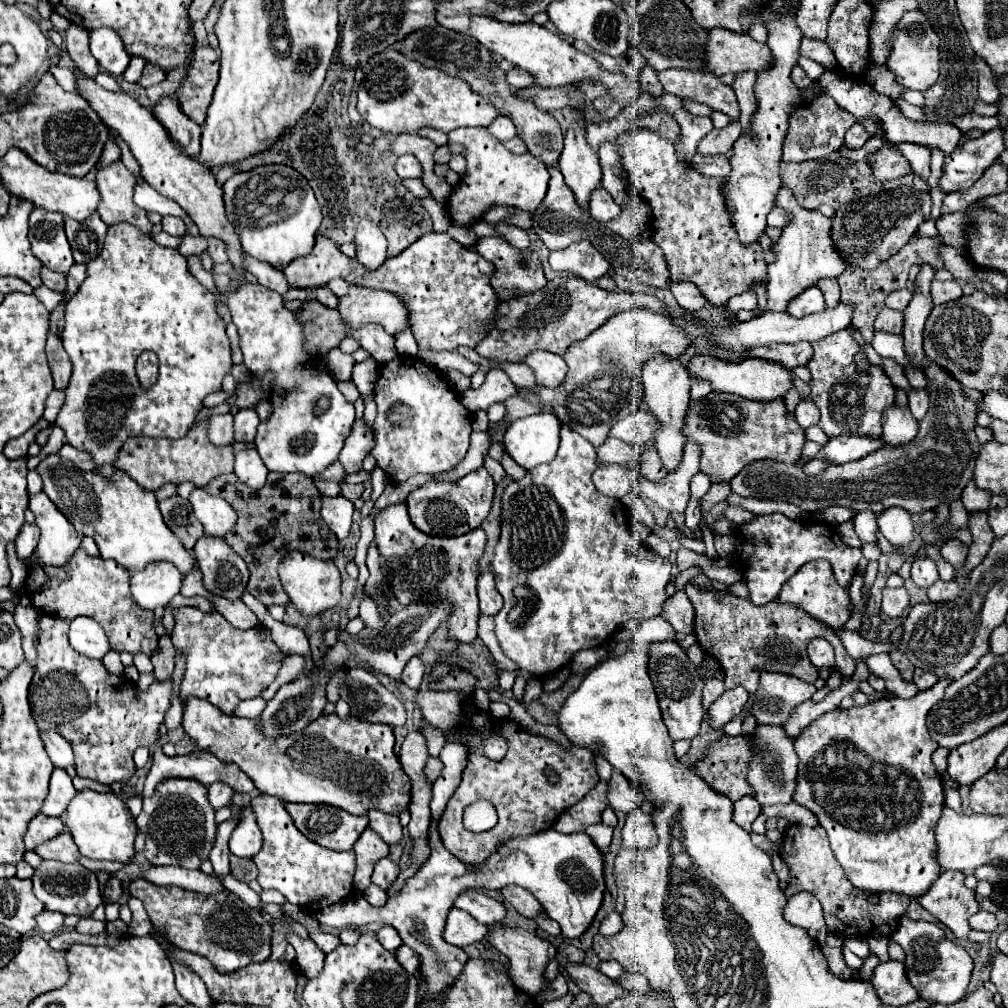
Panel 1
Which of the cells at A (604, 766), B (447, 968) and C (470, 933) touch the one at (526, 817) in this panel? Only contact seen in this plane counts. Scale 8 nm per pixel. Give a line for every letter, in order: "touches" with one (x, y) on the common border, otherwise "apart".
A: touches (595, 767)
B: touches (491, 854)
C: apart

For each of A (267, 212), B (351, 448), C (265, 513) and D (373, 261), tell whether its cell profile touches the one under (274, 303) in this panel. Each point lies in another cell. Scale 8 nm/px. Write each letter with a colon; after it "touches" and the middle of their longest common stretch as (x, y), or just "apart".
A: apart
B: touches (344, 440)
C: touches (292, 471)
D: apart

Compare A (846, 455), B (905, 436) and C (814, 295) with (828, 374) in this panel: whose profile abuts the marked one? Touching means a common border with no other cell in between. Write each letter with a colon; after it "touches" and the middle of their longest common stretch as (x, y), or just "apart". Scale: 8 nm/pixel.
A: touches (856, 434)
B: touches (882, 417)
C: apart

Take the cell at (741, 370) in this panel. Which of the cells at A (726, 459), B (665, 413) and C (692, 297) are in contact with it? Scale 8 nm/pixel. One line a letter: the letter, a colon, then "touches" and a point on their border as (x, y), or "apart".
A: touches (746, 397)
B: touches (687, 370)
C: apart

